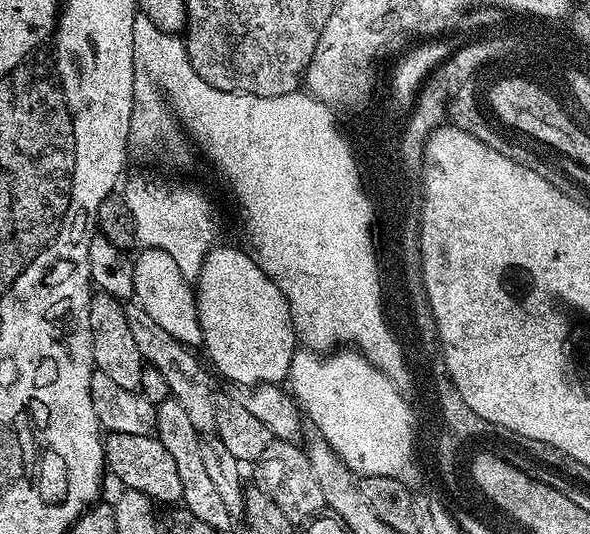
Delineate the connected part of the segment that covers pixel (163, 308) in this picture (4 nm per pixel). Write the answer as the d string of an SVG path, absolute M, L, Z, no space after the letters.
M142 247L139 255L133 256L134 261L134 294L133 302L160 329L164 329L170 336L176 337L186 347L198 349L202 347L202 330L200 329L200 317L198 316L198 297L191 280L180 273L180 265L176 265L176 260L164 253L164 249L152 249Z

